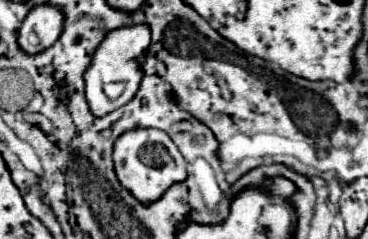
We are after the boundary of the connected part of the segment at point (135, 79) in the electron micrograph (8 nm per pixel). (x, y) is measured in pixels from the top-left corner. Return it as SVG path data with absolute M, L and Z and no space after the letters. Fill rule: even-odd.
M146 22L134 24L134 26L122 26L116 30L110 30L104 40L98 44L92 62L88 66L88 70L84 72L84 82L86 82L86 98L90 104L90 110L94 116L104 116L120 106L124 106L126 102L130 102L134 98L134 94L140 88L140 82L144 78L142 74L142 62L146 58L146 50L150 46L152 38L150 38L150 26L146 26ZM114 80L124 80L128 82L124 94L118 100L108 100L106 92L104 92L104 84L114 82Z

